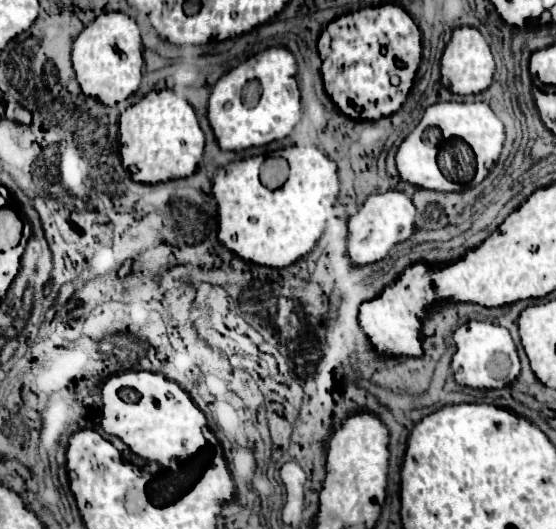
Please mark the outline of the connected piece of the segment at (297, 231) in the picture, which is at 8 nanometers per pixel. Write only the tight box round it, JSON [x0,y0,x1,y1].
[212,146,338,268]

